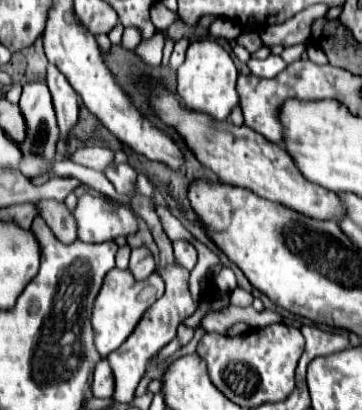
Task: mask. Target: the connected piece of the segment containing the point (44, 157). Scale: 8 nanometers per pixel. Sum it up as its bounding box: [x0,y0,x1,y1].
[18,81,60,179]

